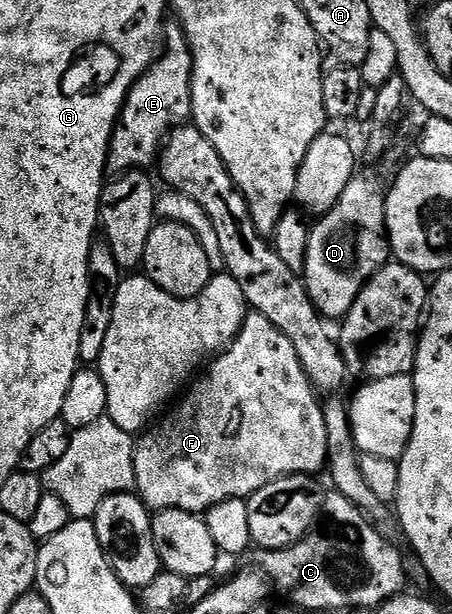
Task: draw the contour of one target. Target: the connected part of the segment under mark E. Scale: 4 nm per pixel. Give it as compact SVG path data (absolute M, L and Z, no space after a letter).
M178 22L166 24L165 38L155 62L129 89L127 99L119 110L119 120L111 134L107 153L107 175L124 175L132 169L147 169L158 160L159 152L172 127L191 119L191 74L193 57L187 34Z

